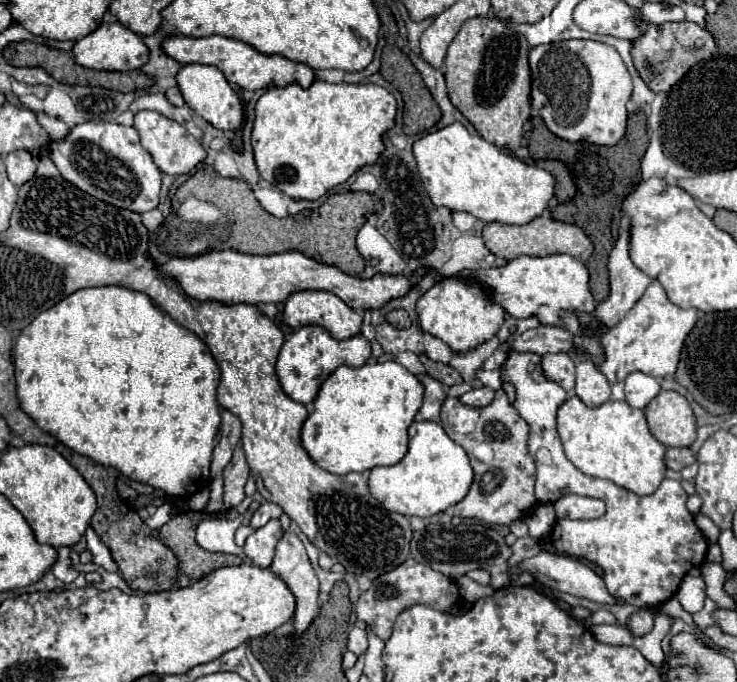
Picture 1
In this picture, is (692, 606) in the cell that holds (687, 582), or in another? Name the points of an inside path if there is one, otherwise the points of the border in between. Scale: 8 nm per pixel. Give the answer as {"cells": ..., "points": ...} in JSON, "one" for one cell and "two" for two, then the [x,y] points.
{"cells":"one","points":[[689,594]]}

